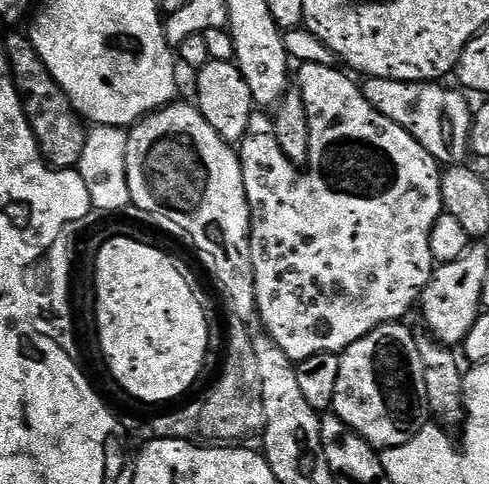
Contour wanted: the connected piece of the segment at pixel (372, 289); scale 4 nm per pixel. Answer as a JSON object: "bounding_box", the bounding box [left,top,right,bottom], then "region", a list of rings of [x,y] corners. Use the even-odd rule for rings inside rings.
{"bounding_box":[237,62,444,364],"region":[[[303,62],[296,70],[296,86],[297,89],[301,91],[303,102],[306,105],[308,128],[310,129],[310,159],[308,169],[306,170],[310,171],[308,171],[307,174],[301,174],[304,172],[291,163],[288,156],[280,150],[280,145],[277,144],[276,136],[274,135],[274,123],[269,113],[254,113],[254,115],[248,120],[248,130],[242,138],[240,145],[237,147],[238,159],[242,162],[244,192],[248,196],[248,208],[250,209],[250,251],[252,252],[252,272],[254,273],[254,287],[256,288],[256,318],[259,323],[262,321],[261,329],[264,333],[272,340],[276,340],[276,344],[280,344],[280,348],[284,348],[286,355],[288,355],[295,364],[308,360],[309,357],[316,356],[318,353],[338,354],[349,348],[352,344],[356,344],[356,340],[368,336],[368,332],[372,332],[376,327],[383,326],[389,322],[402,322],[403,319],[405,319],[405,314],[408,313],[413,306],[415,309],[416,303],[421,299],[422,289],[424,289],[424,287],[429,284],[431,278],[434,277],[434,271],[436,269],[436,263],[432,256],[430,236],[432,234],[432,228],[436,224],[436,220],[444,213],[444,207],[442,204],[443,171],[440,169],[440,163],[438,163],[438,161],[435,160],[433,156],[431,156],[429,152],[426,151],[424,147],[422,147],[420,143],[418,143],[417,140],[400,124],[388,120],[388,116],[376,112],[376,108],[372,108],[372,104],[368,104],[368,100],[362,95],[361,85],[359,85],[357,81],[354,83],[353,80],[349,78],[351,75],[347,73],[345,69],[342,69],[343,71],[338,69],[339,67],[337,65],[325,66],[324,64]]]}

